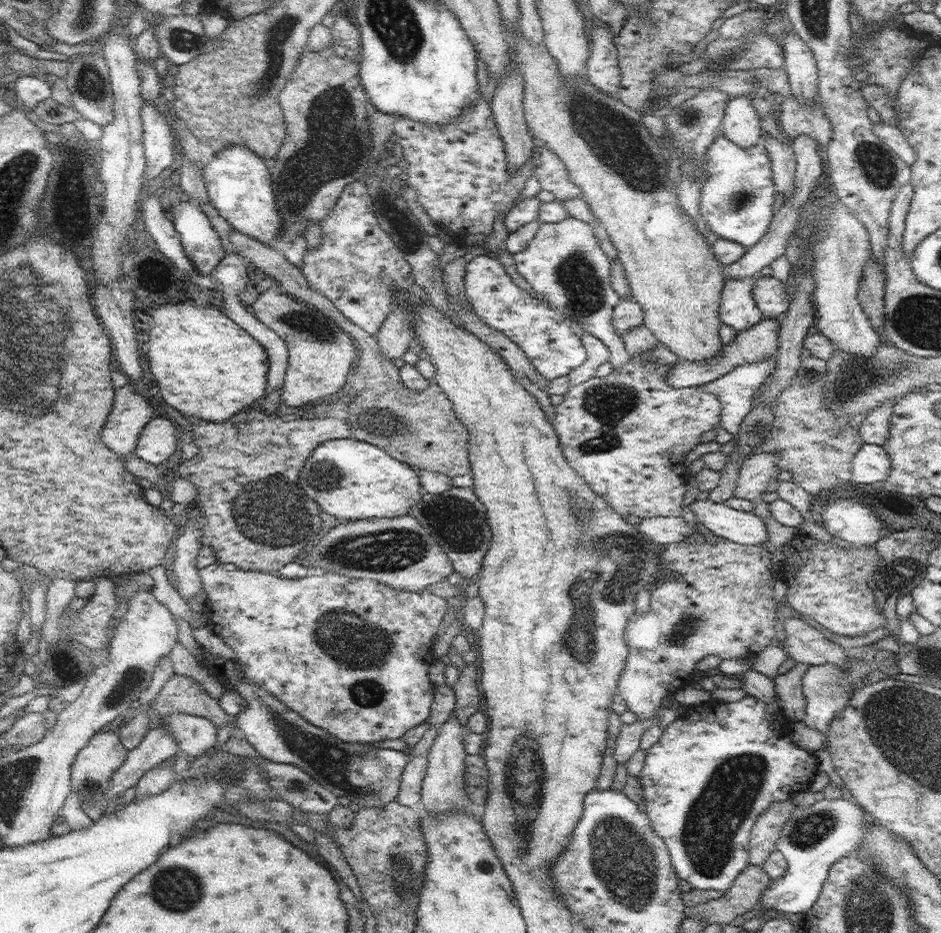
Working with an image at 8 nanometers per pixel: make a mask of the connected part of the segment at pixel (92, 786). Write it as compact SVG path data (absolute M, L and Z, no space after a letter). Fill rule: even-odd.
M100 730L94 733L92 739L84 748L80 749L71 764L71 790L77 795L81 805L93 804L94 801L104 797L114 771L124 763L126 755L128 755L128 750L124 748L115 730L107 732Z

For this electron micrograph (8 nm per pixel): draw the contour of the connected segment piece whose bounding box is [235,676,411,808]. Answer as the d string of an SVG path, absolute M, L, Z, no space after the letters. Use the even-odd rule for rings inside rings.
M246 676L236 683L235 690L246 700L246 707L236 716L238 728L256 752L268 760L300 767L332 794L346 796L360 808L383 808L388 802L398 800L401 776L411 756L375 744L344 742L303 719Z

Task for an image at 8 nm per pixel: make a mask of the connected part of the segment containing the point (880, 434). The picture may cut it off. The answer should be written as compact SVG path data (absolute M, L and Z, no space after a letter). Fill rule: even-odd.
M884 401L880 407L872 409L860 426L860 437L866 444L883 447L890 436L890 418L894 401Z

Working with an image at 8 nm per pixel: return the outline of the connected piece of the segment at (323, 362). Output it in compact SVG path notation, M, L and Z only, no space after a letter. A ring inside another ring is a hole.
M276 286L260 293L249 309L286 343L288 366L281 390L284 403L301 408L304 403L315 402L326 396L338 399L339 391L349 377L350 366L357 359L358 349L351 337L318 308L288 295Z

